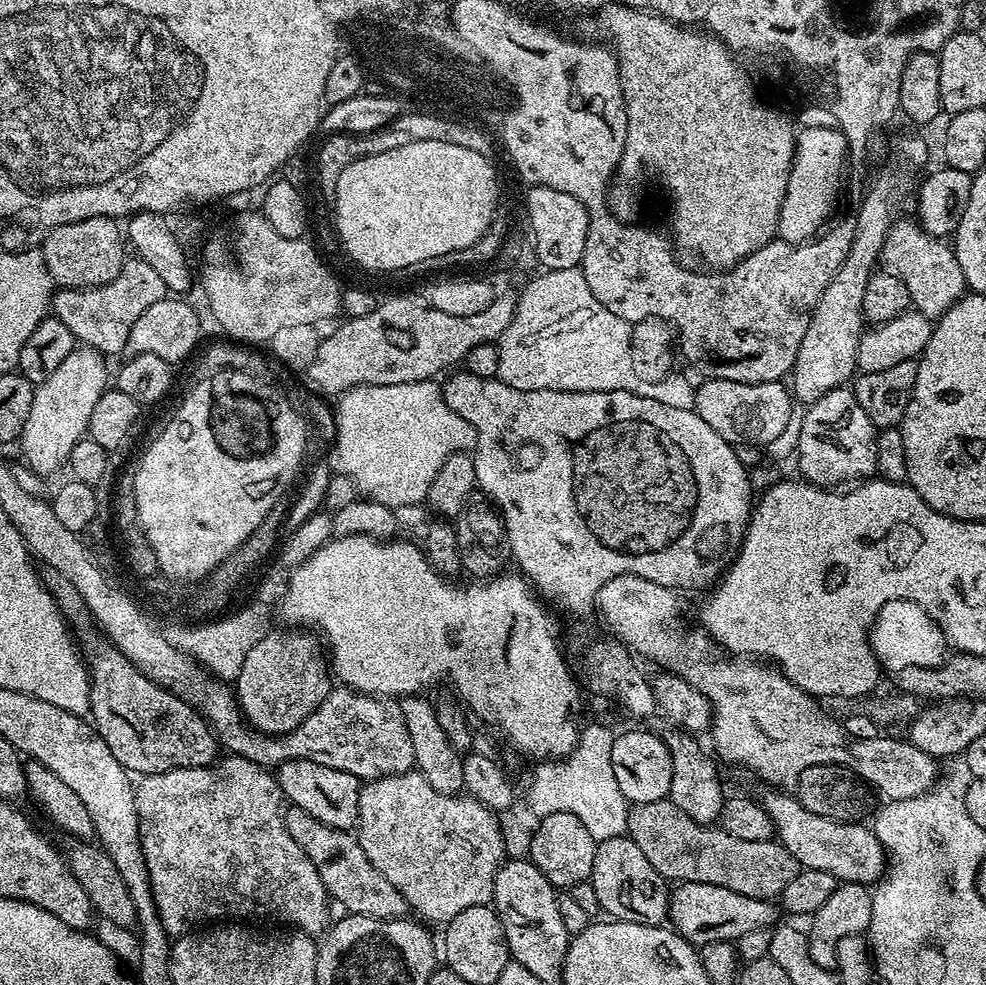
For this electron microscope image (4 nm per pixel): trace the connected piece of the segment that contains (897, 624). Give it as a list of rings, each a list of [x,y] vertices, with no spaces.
[[[892,599],[882,606],[869,632],[873,654],[885,671],[903,673],[910,666],[938,668],[945,661],[948,643],[944,632],[923,605],[913,600]]]

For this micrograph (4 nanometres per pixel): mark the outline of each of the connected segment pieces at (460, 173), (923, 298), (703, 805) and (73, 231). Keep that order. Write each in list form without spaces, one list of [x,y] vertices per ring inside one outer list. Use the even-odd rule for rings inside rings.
[[[409,140],[406,146],[394,146],[394,150],[382,150],[382,154],[370,154],[366,158],[358,158],[358,162],[350,162],[342,174],[338,174],[338,182],[334,199],[336,199],[336,232],[344,243],[344,248],[364,268],[373,268],[376,272],[396,272],[406,270],[418,262],[439,261],[439,256],[451,257],[453,252],[466,250],[466,246],[474,246],[478,238],[492,224],[492,217],[497,215],[496,208],[496,172],[492,169],[493,161],[483,156],[478,150],[465,150],[462,146],[454,146],[450,142],[418,142]]]
[[[897,219],[886,234],[882,253],[883,263],[887,271],[906,284],[911,307],[926,317],[938,318],[965,295],[966,285],[962,266],[958,266],[958,258],[951,243],[945,242],[941,237],[930,235],[915,219],[904,219]]]
[[[667,718],[661,719],[658,735],[662,737],[672,754],[672,778],[669,799],[672,799],[692,820],[708,826],[719,821],[724,806],[726,791],[720,782],[720,772],[715,764],[702,752],[695,735],[684,731]]]
[[[95,216],[94,218],[82,218],[82,222],[70,222],[69,224],[63,224],[62,226],[58,226],[57,228],[51,228],[48,231],[48,235],[44,237],[42,241],[42,251],[44,257],[46,258],[46,270],[50,270],[50,278],[52,279],[53,285],[57,289],[61,288],[97,288],[98,286],[102,286],[106,282],[114,282],[114,278],[118,278],[118,274],[122,270],[122,266],[124,265],[126,259],[126,253],[124,253],[124,248],[126,252],[126,236],[122,231],[121,225],[120,228],[115,219],[110,216]]]

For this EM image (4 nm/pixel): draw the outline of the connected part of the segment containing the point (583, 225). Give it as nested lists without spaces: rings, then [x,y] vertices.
[[[532,186],[527,191],[528,197],[524,200],[528,207],[526,225],[533,234],[534,245],[537,246],[537,265],[549,272],[577,267],[583,261],[586,250],[589,205],[574,198],[574,194],[550,190],[546,186]]]

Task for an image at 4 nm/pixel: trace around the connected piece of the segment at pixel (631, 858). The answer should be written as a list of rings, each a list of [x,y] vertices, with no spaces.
[[[626,834],[597,843],[590,882],[594,886],[594,894],[598,894],[601,909],[605,913],[608,911],[609,917],[657,926],[668,920],[669,881],[660,877],[658,870],[650,866],[646,854],[642,854]]]

